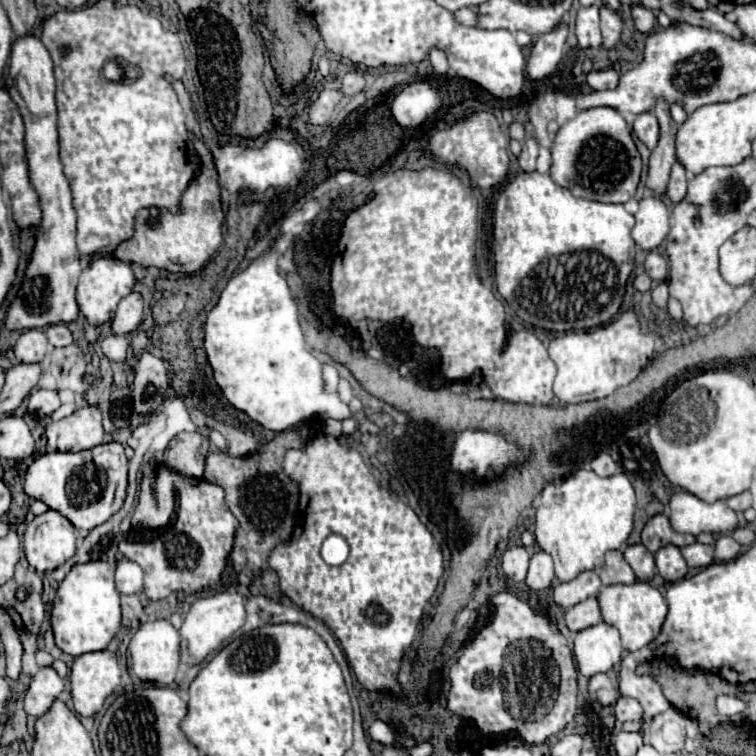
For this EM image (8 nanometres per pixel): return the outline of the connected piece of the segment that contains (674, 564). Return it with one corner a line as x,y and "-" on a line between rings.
673,544
669,546
663,546
657,554
655,554
655,564
657,564
657,570
659,574
669,580
669,582
675,582
675,580
681,580
685,578
687,574
687,562
683,560
681,556
681,550

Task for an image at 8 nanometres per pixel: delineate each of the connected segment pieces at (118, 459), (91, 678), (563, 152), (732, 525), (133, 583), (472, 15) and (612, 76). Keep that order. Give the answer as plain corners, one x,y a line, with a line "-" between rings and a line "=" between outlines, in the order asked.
109,442
83,452
53,452
37,456
25,474
23,486
25,494
45,502
51,510
61,512
77,528
93,530
115,514
115,488
123,478
127,478
125,448
119,442
=
87,652
73,660
69,680
75,710
81,716
95,716
119,684
121,670
113,652
=
609,106
589,108
579,112
573,120
563,124
555,136
551,178
565,188
571,188
575,196
597,202
627,202
639,184
641,156
631,138
631,130
623,116
=
677,492
671,496
669,506
671,526
683,534
731,534
737,528
737,514
727,508
725,500
707,504
691,492
=
121,560
115,570
115,588
121,594
137,594
143,588
143,570
131,560
=
461,8
455,12
455,18
463,24
463,26
477,26
477,12
473,8
=
605,68
605,70
597,70
597,72
589,72
587,74
587,84
593,90
615,88
619,84
619,72
615,68

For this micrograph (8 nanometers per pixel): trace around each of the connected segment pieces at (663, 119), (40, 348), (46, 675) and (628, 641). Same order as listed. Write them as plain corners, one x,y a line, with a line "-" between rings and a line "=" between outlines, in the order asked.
657,100
653,112
659,120
659,144
651,152
649,160
649,180
647,186
653,194
665,194
667,180
671,174
671,166
675,164
675,136
677,136
677,122
669,114
669,104
665,100
=
25,330
13,348
15,358
23,364
39,364
45,358
47,350
49,344
43,330
=
47,666
47,668
41,668
33,680
31,680
31,686
25,694
25,712
31,714
31,716
43,716
53,700
59,698
59,694
63,692
63,680
57,676
57,672
=
633,582
633,584
615,584
605,586
599,596
599,608
603,614
603,620
611,626
615,626
621,632
621,644
625,650
635,652
643,646
651,644
657,634
661,632
661,626
667,616
667,602
661,596
661,592
647,582

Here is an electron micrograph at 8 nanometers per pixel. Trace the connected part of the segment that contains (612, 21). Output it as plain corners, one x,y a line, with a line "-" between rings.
601,8
601,32
603,32
603,48
605,50
613,48
619,42
621,28
623,28
621,18
615,12

